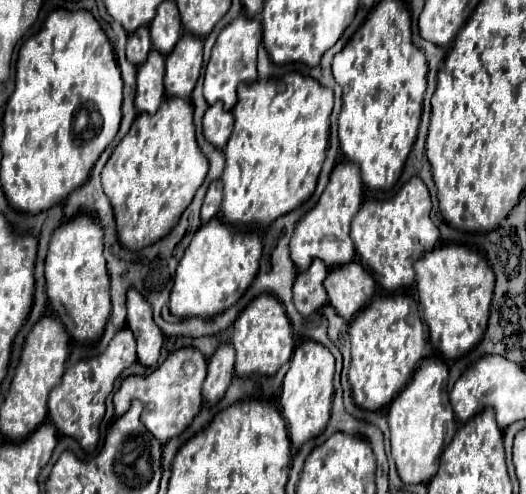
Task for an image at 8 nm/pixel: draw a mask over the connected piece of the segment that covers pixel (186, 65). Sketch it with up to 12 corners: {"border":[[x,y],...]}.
{"border":[[183,35],[165,57],[165,91],[189,99],[203,39]]}

